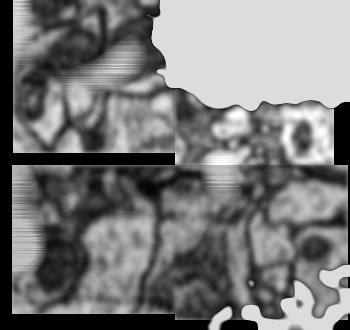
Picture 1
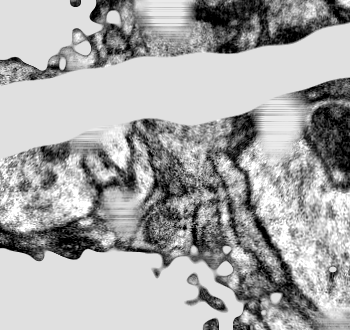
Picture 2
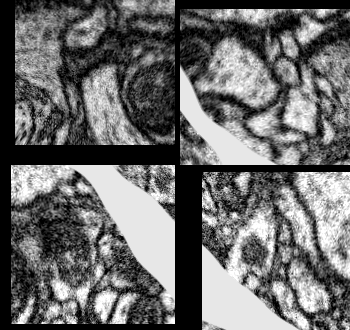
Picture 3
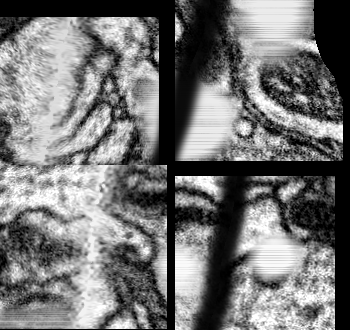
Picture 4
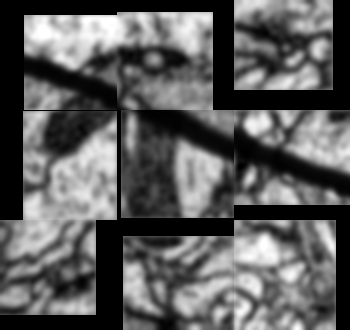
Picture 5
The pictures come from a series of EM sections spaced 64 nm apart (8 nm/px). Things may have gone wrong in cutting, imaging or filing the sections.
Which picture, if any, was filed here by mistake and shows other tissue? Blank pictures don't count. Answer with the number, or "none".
none

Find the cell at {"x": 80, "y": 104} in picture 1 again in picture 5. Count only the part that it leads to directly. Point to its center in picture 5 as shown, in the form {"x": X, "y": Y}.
{"x": 248, "y": 281}

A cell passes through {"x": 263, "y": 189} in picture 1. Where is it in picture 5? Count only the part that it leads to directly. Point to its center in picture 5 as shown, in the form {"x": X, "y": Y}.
{"x": 245, "y": 84}

